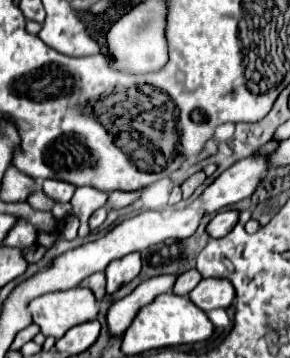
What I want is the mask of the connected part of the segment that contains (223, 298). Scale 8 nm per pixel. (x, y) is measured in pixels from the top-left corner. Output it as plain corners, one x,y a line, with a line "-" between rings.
202,279
202,283
190,293
190,299
204,311
228,309
234,301
234,287
228,279

